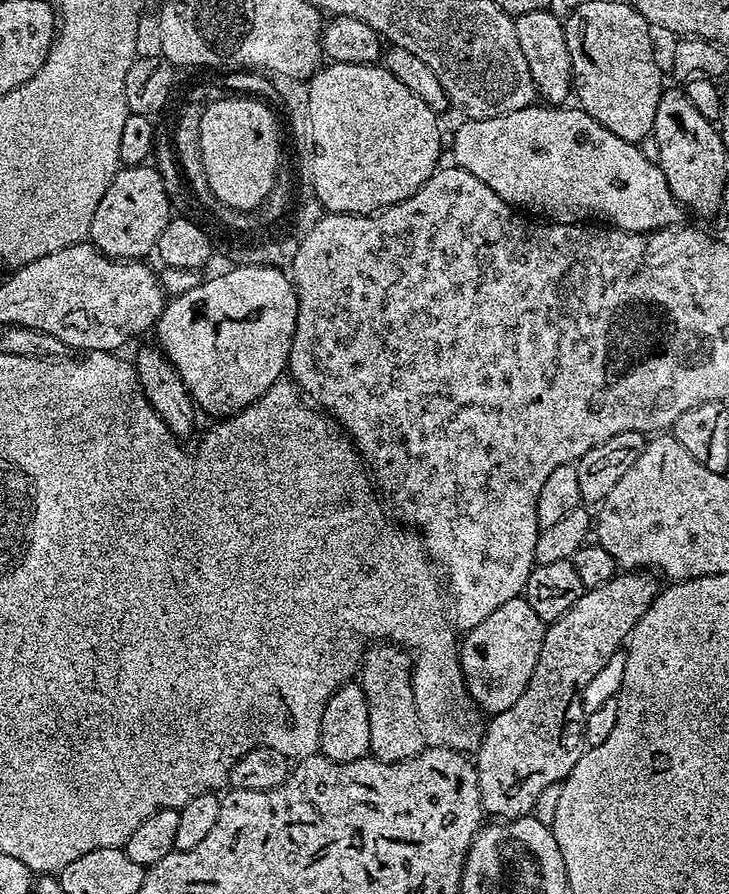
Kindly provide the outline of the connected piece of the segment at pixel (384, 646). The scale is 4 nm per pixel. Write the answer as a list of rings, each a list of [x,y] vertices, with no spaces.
[[[392,642],[373,643],[360,661],[358,683],[366,694],[370,710],[370,753],[382,762],[409,760],[426,747],[426,728],[420,725],[421,709],[416,687],[412,685],[413,668],[413,657]]]

